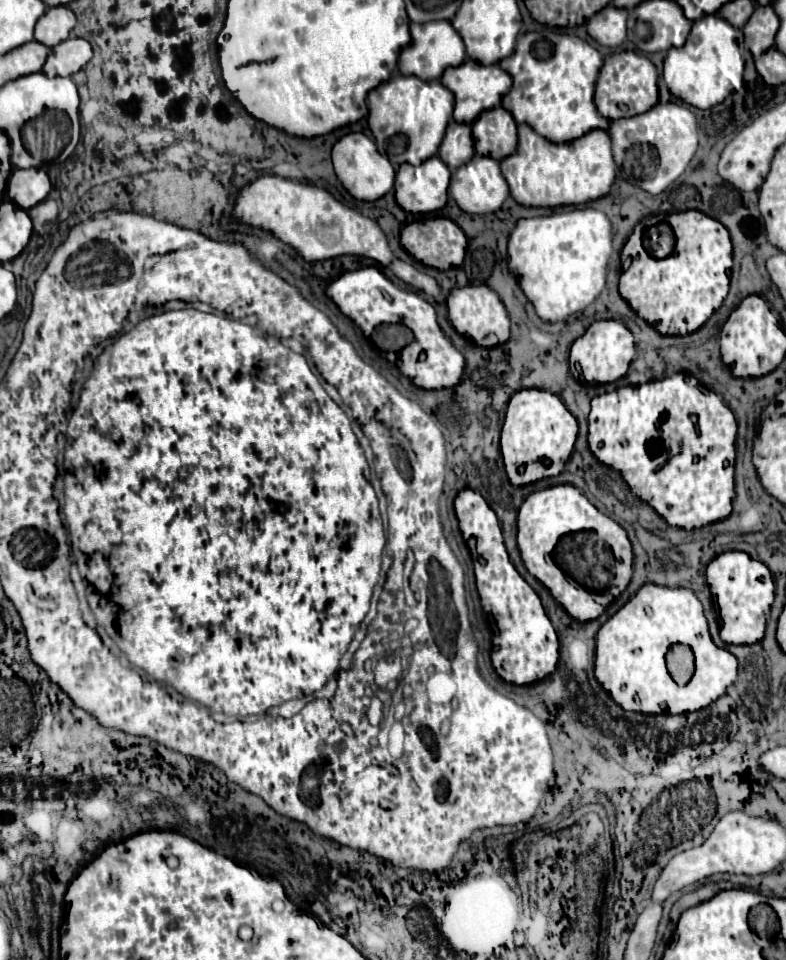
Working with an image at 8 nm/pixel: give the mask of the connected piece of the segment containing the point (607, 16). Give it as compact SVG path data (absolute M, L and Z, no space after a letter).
M606 5L604 9L600 9L600 13L588 19L588 35L598 45L618 47L626 39L626 17L628 13L624 9Z

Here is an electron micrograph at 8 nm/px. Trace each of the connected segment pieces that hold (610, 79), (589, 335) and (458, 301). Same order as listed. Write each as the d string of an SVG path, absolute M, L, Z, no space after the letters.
M620 51L612 53L604 59L604 67L600 71L594 103L606 119L622 119L622 117L634 117L644 111L648 111L659 100L658 73L653 63L650 63L644 55L638 55L634 51Z
M596 321L570 347L570 373L590 385L612 383L626 375L634 357L634 337L620 321Z
M466 285L460 289L452 289L446 299L446 305L448 305L448 319L450 319L452 327L462 337L470 339L472 343L476 343L480 347L494 347L494 345L502 345L508 341L508 337L510 337L508 313L504 309L504 303L500 301L500 297L486 285Z

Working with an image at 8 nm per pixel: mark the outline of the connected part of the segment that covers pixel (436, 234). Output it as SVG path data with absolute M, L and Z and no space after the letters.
M436 217L436 219L426 219L426 221L412 221L408 225L404 225L402 233L400 233L400 243L404 245L404 249L420 263L434 267L434 269L452 269L462 265L464 255L466 255L466 235L462 233L462 229L446 219L446 217Z

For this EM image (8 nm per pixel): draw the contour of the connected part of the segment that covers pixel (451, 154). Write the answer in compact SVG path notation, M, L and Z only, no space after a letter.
M450 121L446 129L446 137L440 145L438 157L454 171L460 165L468 163L472 155L474 155L474 139L472 139L470 125Z

